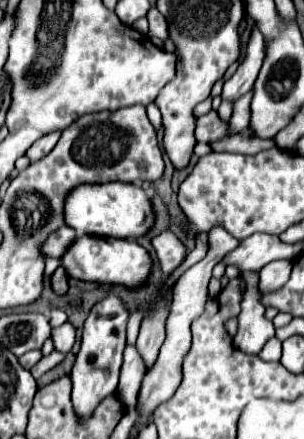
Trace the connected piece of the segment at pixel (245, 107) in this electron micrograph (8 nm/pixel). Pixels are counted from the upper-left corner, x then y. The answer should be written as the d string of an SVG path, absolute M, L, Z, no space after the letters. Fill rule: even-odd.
M248 92L238 102L234 102L234 112L228 122L228 134L236 134L236 132L246 130L246 126L250 122L250 98L252 98L252 92Z

